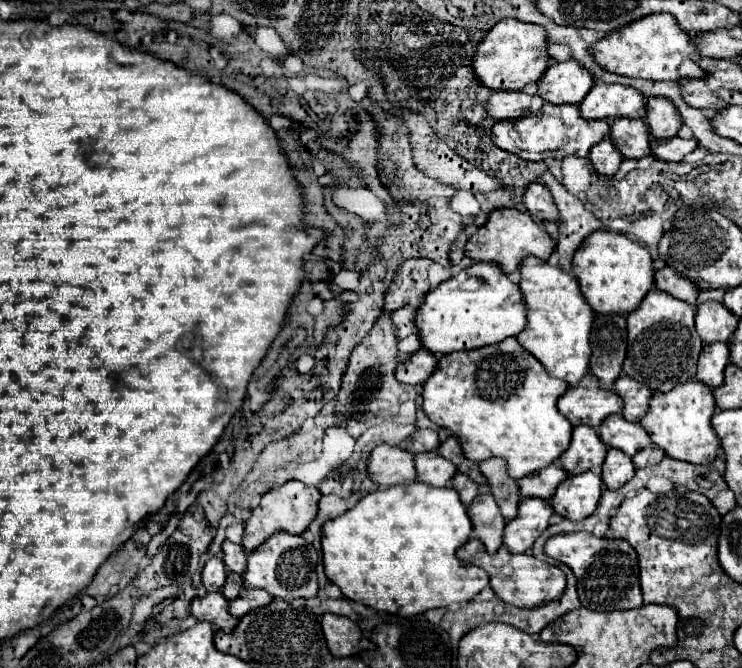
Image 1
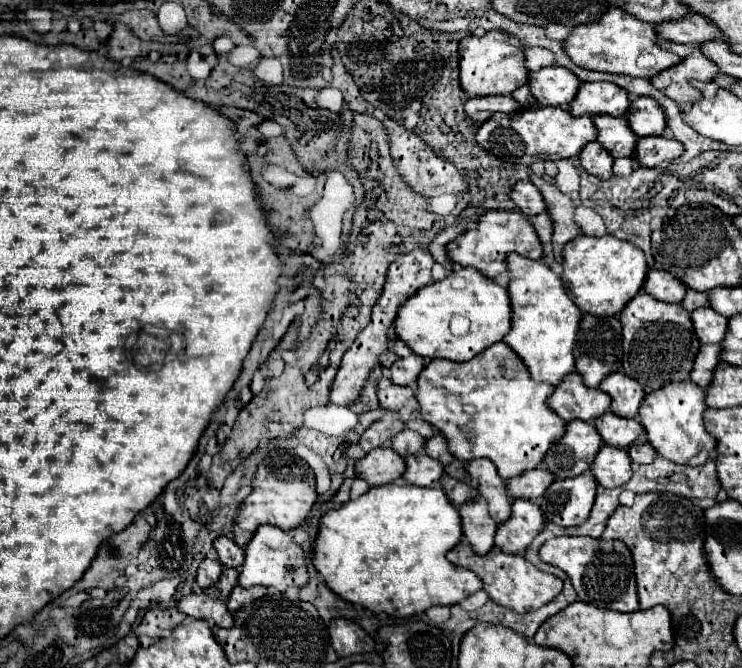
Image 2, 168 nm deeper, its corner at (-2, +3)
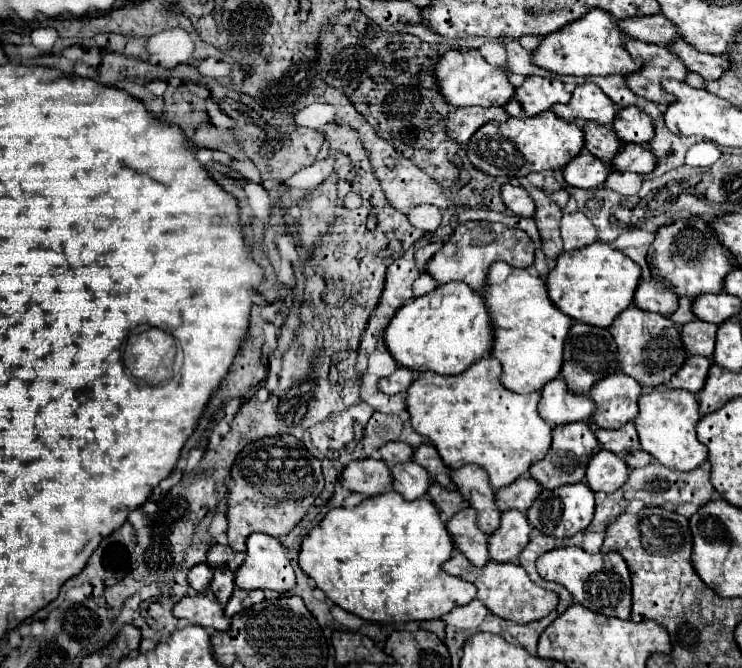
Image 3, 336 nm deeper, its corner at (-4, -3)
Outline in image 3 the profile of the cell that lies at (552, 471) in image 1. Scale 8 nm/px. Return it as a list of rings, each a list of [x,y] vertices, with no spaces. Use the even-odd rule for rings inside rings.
[[[530,476],[516,480],[512,486],[500,488],[496,492],[496,506],[504,512],[510,508],[516,508],[520,512],[526,512],[532,506],[532,500],[536,500],[536,496],[540,494],[540,484],[536,484],[536,480],[532,480]]]

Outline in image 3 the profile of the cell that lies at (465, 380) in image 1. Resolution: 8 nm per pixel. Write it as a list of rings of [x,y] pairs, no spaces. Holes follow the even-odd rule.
[[[492,356],[456,376],[420,372],[406,398],[412,428],[436,446],[444,464],[452,470],[464,464],[482,466],[494,490],[522,478],[536,460],[546,456],[552,440],[552,426],[536,410],[540,394],[516,394],[502,386],[500,374],[502,364]]]

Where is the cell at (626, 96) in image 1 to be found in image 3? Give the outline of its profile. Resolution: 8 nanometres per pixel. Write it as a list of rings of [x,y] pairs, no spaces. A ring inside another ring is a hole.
[[[582,84],[572,92],[572,100],[568,104],[556,104],[552,112],[558,118],[574,124],[594,120],[610,126],[616,118],[616,104],[612,104],[612,100],[608,100],[608,96],[604,96],[596,84]]]

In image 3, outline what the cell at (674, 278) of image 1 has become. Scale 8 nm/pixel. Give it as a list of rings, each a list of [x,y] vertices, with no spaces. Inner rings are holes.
[[[642,280],[636,288],[636,294],[634,294],[634,302],[636,306],[640,306],[642,310],[648,310],[648,312],[658,312],[658,314],[664,314],[664,316],[672,316],[678,308],[678,296],[666,288],[664,282],[660,280]]]

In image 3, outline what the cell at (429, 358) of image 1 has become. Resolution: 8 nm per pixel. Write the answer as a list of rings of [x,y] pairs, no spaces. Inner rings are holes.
[[[400,366],[390,376],[382,378],[378,382],[378,388],[384,394],[400,394],[400,392],[406,392],[412,382],[414,382],[414,372],[408,370],[408,368],[404,368],[404,366]]]

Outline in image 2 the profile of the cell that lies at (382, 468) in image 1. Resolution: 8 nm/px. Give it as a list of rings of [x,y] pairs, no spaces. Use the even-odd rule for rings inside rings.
[[[374,448],[354,464],[354,470],[356,476],[370,486],[382,486],[398,480],[404,474],[406,464],[392,448]]]

